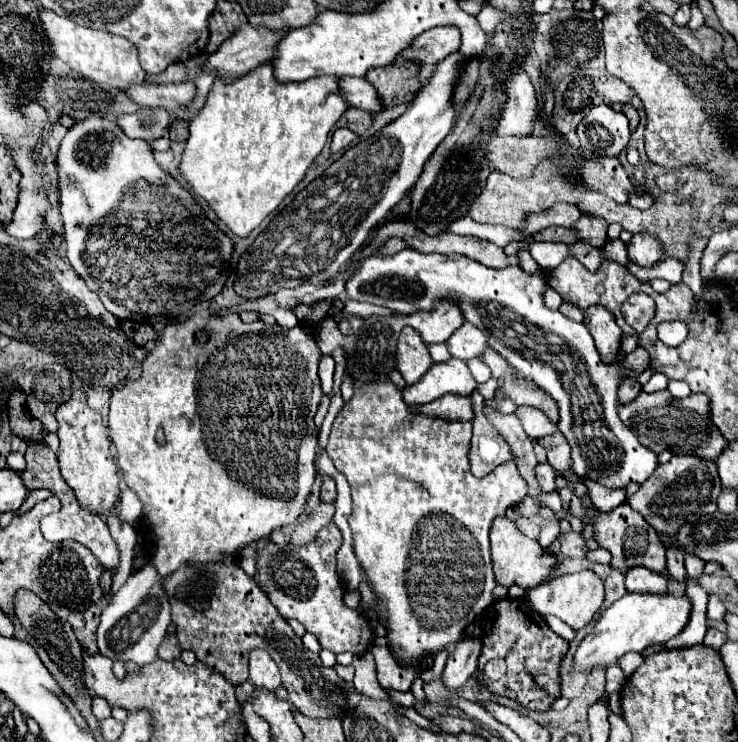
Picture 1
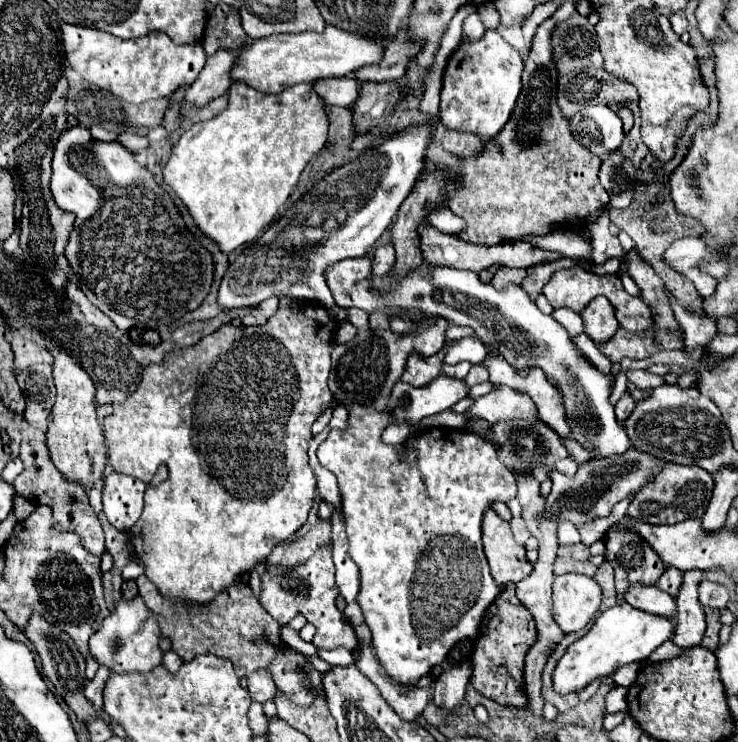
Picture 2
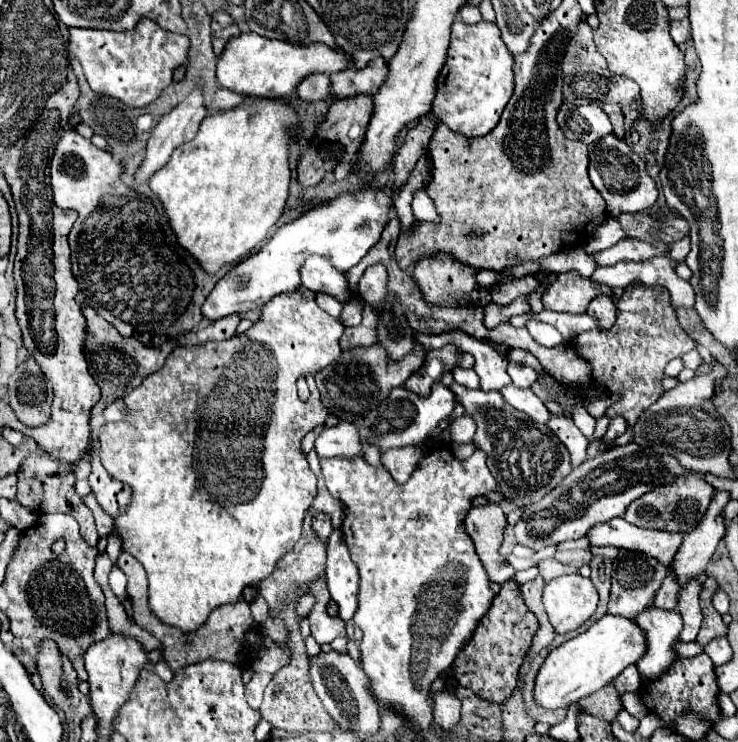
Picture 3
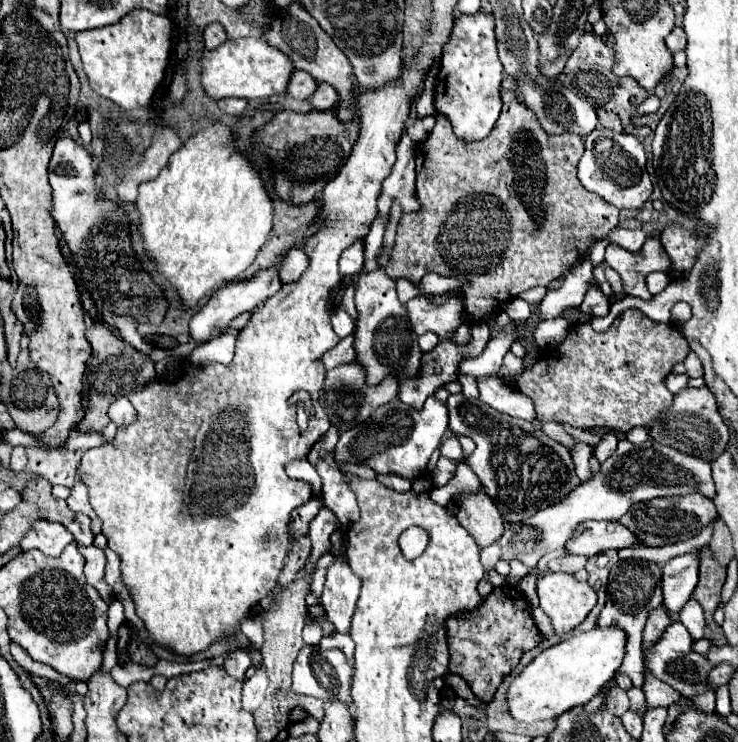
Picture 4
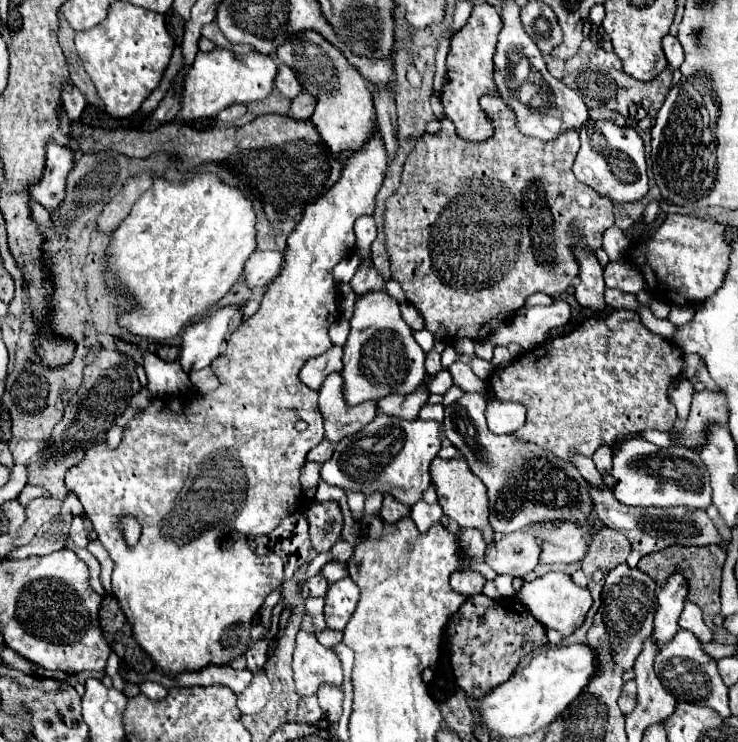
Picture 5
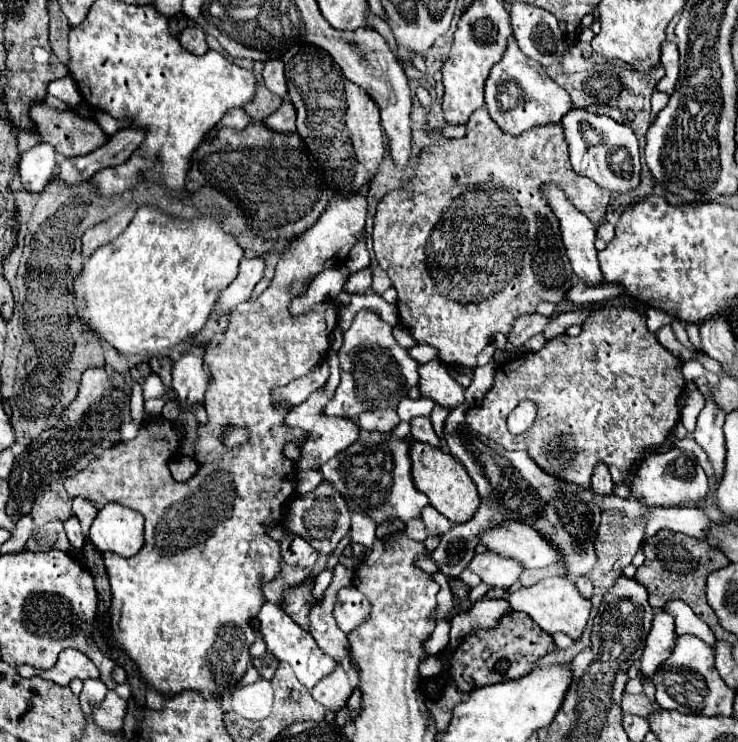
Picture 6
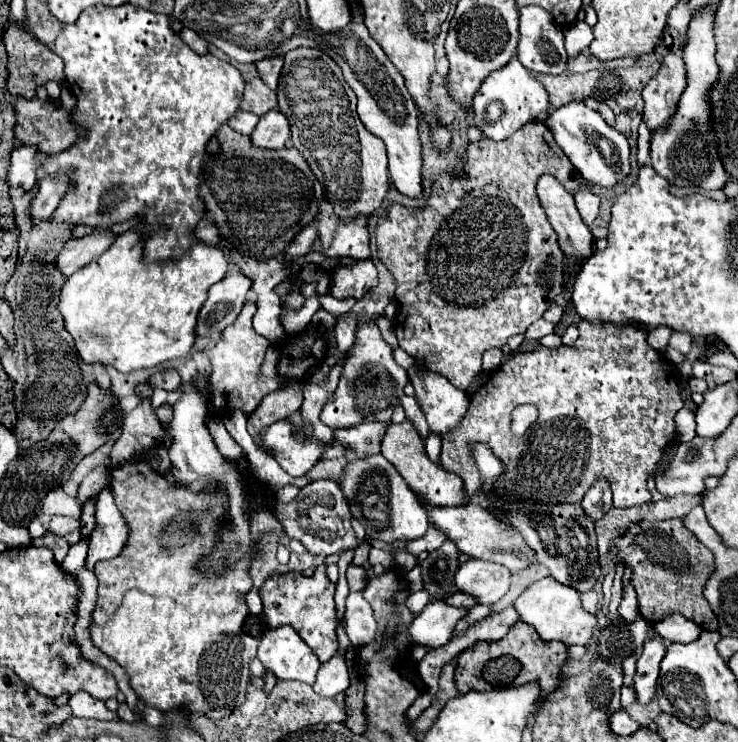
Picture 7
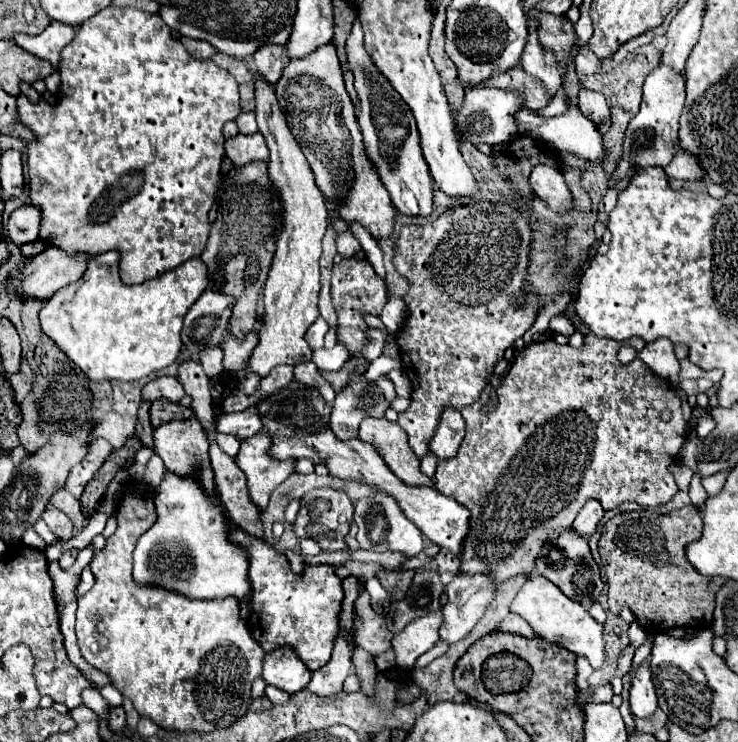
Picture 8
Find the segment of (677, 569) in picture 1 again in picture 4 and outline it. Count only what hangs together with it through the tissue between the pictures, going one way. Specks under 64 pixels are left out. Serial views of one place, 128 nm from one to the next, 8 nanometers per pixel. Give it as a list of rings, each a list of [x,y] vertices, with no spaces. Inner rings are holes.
[[[658,606],[650,612],[650,618],[646,622],[646,628],[644,628],[644,650],[654,644],[654,640],[658,640],[658,636],[664,632],[664,628],[672,622],[670,614],[666,614],[666,608],[664,606]]]

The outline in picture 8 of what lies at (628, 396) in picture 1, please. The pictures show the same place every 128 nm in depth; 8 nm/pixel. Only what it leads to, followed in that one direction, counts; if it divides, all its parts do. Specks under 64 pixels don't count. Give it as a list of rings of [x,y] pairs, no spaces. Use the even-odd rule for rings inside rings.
[[[590,498],[584,506],[582,506],[582,510],[578,512],[578,516],[576,516],[576,520],[574,520],[574,530],[578,532],[578,534],[582,534],[582,536],[592,536],[594,532],[596,532],[596,526],[598,526],[598,522],[604,518],[604,508],[602,508],[602,504],[598,502],[598,500],[594,500],[594,498]]]

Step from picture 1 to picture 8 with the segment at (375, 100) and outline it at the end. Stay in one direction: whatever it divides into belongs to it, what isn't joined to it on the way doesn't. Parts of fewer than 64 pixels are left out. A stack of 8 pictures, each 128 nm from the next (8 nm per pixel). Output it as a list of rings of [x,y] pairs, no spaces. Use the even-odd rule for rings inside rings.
[[[270,44],[270,46],[262,46],[256,54],[254,54],[254,66],[256,72],[268,82],[268,84],[276,84],[284,62],[282,62],[282,46]]]

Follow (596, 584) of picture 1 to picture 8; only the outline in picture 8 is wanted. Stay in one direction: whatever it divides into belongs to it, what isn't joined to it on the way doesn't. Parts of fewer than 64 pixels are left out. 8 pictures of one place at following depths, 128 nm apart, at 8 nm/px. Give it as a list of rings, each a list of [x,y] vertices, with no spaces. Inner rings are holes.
[[[532,576],[522,586],[522,590],[516,594],[510,610],[520,614],[534,628],[534,632],[540,638],[544,638],[548,642],[554,642],[558,646],[564,646],[566,650],[570,650],[578,656],[586,656],[590,660],[592,668],[602,666],[602,660],[606,658],[602,624],[598,624],[582,604],[566,598],[566,594],[562,594],[558,590],[558,586],[554,586],[548,578]]]

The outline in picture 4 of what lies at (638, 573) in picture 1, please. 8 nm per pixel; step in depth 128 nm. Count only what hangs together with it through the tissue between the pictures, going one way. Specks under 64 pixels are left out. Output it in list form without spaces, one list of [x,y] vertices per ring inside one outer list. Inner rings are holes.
[[[672,622],[662,632],[662,636],[654,642],[654,646],[650,648],[650,652],[646,656],[646,668],[658,680],[670,684],[682,696],[690,698],[690,696],[696,696],[696,694],[708,690],[706,678],[708,678],[708,672],[710,672],[712,666],[710,666],[710,662],[704,656],[700,656],[700,654],[696,654],[692,650],[692,638],[690,638],[688,630],[682,626],[682,622]]]

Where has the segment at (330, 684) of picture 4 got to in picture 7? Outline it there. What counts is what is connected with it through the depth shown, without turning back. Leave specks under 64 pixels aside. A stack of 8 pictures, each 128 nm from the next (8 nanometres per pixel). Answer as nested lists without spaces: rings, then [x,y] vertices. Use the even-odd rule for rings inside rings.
[[[252,588],[252,590],[250,590],[250,594],[246,594],[246,602],[248,602],[250,612],[262,618],[262,598],[260,598],[260,594],[258,594],[258,590],[256,590],[256,588]],[[278,626],[274,630],[266,628],[260,638],[258,658],[266,670],[276,674],[276,678],[292,678],[306,684],[316,680],[320,668],[318,656],[290,626]]]

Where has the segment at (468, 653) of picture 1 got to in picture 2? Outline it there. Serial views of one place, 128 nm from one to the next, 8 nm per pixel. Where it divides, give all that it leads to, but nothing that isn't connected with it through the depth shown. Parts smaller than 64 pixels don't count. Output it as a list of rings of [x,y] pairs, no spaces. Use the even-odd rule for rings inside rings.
[[[464,660],[460,664],[450,664],[434,682],[434,702],[446,710],[458,708],[464,700],[466,684],[472,674],[472,662]]]

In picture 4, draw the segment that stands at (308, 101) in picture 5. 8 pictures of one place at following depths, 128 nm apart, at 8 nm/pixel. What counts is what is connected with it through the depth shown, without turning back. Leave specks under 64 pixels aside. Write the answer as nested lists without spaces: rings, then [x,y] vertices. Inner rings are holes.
[[[320,84],[310,102],[316,110],[332,110],[334,106],[338,106],[338,92],[330,84]]]

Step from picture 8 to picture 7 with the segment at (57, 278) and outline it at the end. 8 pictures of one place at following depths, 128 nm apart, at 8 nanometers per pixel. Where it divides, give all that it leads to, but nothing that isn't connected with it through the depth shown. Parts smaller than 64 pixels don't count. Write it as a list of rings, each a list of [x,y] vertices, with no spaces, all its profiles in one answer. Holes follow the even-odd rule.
[[[92,232],[82,238],[70,240],[56,258],[60,272],[70,276],[76,270],[80,270],[82,266],[90,264],[96,256],[100,256],[104,250],[108,250],[108,246],[114,242],[114,238],[116,238],[116,234],[112,234],[112,232],[106,232],[106,234]]]

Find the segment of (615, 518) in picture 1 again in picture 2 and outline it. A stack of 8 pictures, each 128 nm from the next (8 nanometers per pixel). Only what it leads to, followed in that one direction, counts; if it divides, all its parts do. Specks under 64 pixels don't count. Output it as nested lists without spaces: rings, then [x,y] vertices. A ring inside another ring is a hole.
[[[614,526],[608,528],[604,544],[604,556],[616,572],[618,598],[624,598],[624,592],[634,582],[656,584],[666,568],[658,554],[654,554],[638,534],[630,534],[630,530],[614,530]]]

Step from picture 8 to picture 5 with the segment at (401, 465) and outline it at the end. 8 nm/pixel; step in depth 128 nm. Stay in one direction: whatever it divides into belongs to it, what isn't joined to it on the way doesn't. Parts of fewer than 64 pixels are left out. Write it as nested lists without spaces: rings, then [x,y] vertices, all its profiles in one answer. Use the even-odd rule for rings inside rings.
[[[434,458],[430,466],[432,482],[436,484],[438,492],[438,502],[444,508],[444,514],[454,520],[460,528],[478,528],[486,532],[484,542],[490,544],[494,542],[494,530],[490,530],[490,520],[488,520],[488,496],[486,496],[486,486],[482,484],[480,478],[476,478],[470,468],[466,466],[464,458],[458,460],[442,460]]]

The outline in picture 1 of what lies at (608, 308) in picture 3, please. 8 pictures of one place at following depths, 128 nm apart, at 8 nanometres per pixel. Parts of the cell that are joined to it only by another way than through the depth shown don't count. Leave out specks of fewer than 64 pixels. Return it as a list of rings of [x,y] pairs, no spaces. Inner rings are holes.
[[[590,306],[584,310],[584,324],[596,340],[602,362],[616,364],[622,342],[622,330],[616,326],[614,316],[602,306]]]

